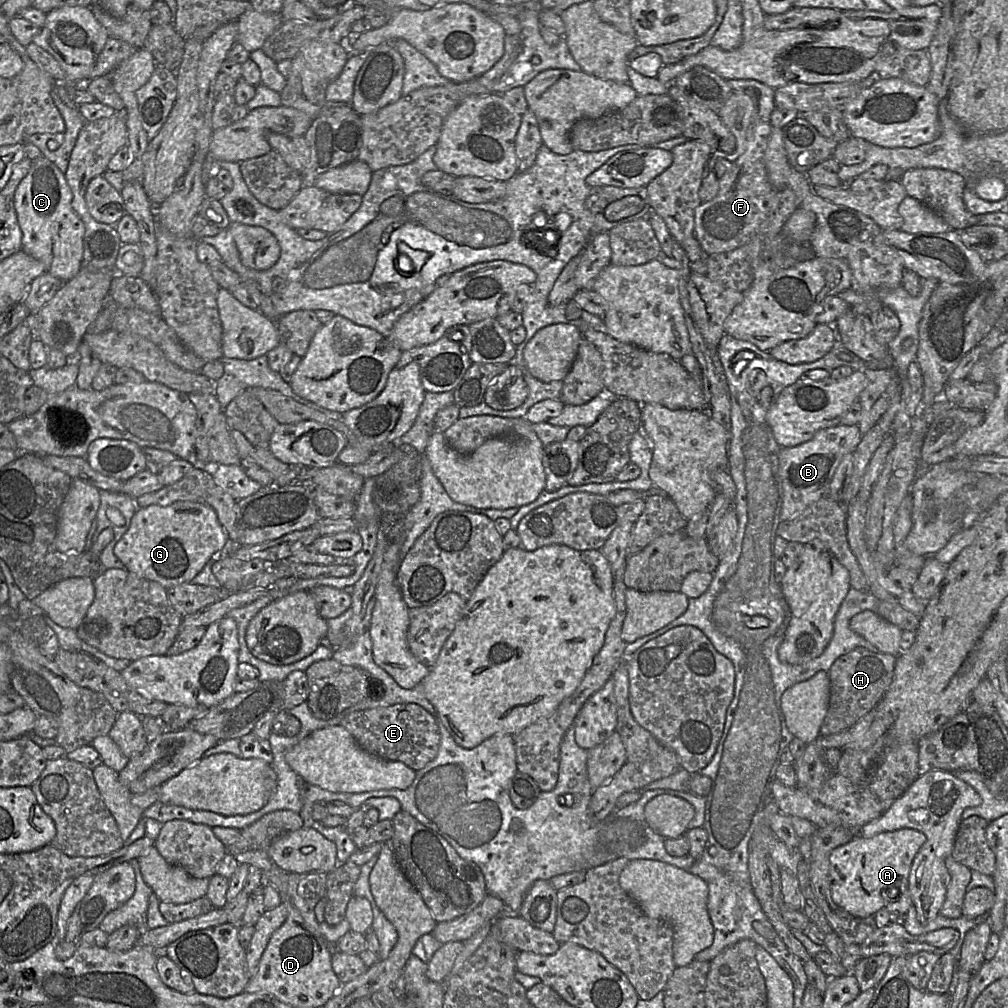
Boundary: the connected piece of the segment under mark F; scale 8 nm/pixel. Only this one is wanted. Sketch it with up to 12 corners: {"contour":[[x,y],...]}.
{"contour":[[728,79],[755,102],[747,147],[695,210],[704,255],[747,243],[778,204],[764,163],[775,89]]}

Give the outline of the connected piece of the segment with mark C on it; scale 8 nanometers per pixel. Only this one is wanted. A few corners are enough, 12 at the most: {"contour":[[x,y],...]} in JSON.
{"contour":[[43,155],[14,195],[25,253],[67,282],[85,226],[64,173]]}

